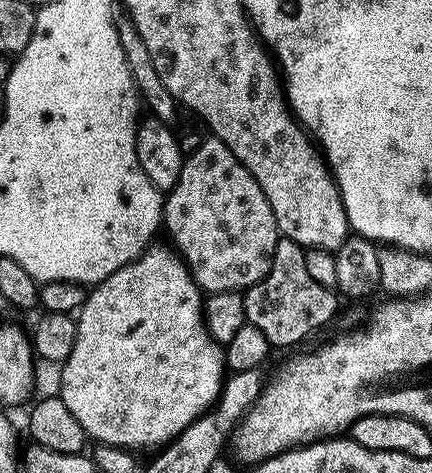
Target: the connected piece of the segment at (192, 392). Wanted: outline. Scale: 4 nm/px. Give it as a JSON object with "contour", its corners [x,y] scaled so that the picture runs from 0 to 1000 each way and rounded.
{"contour":[[[361,518],[343,520],[340,529],[331,533],[319,545],[306,550],[303,556],[292,556],[280,569],[271,569],[255,581],[252,588],[234,592],[231,598],[218,600],[199,617],[197,630],[192,634],[192,643],[183,649],[178,658],[178,672],[171,677],[174,681],[174,719],[169,721],[167,742],[157,746],[155,757],[146,761],[141,767],[141,778],[146,778],[146,786],[137,793],[137,827],[132,827],[134,841],[144,844],[150,858],[157,860],[160,871],[164,871],[167,882],[176,884],[178,890],[192,901],[192,909],[199,911],[199,918],[208,922],[208,926],[222,939],[245,941],[250,945],[280,945],[287,949],[301,949],[306,956],[322,958],[322,951],[329,945],[359,945],[350,949],[368,949],[380,941],[396,934],[398,928],[405,928],[424,913],[428,905],[438,901],[440,894],[449,886],[458,886],[461,879],[472,877],[475,871],[486,869],[491,860],[498,858],[509,833],[512,820],[521,808],[521,774],[519,774],[519,744],[509,738],[509,732],[491,717],[488,708],[481,706],[479,693],[475,689],[475,632],[465,622],[461,607],[451,600],[451,592],[442,588],[442,577],[435,573],[433,562],[424,552],[410,545],[394,529],[375,531],[373,524],[359,522]]]}

